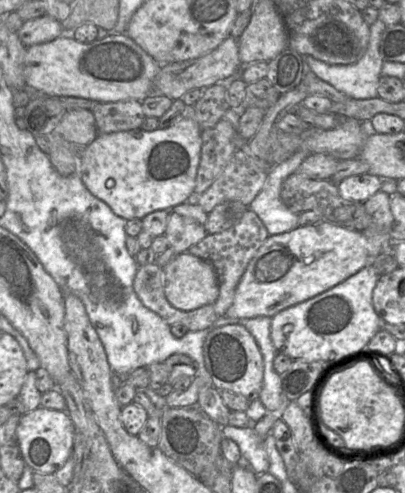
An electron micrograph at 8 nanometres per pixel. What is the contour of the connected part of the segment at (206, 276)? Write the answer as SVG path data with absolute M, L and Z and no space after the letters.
M185 252L162 268L164 294L174 308L191 311L216 301L218 278L208 261Z

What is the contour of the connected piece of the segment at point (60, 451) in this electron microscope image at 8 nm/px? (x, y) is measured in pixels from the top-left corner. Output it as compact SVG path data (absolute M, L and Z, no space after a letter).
M38 407L21 416L16 428L16 438L25 463L34 472L55 474L72 455L75 427L66 411Z

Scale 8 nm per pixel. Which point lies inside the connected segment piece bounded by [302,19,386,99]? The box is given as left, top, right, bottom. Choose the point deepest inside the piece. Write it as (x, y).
(359, 80)

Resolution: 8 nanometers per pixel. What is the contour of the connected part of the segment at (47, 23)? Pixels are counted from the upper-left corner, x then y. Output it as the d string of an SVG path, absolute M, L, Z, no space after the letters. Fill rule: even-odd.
M48 15L24 22L18 37L24 46L51 42L65 34L61 22Z

